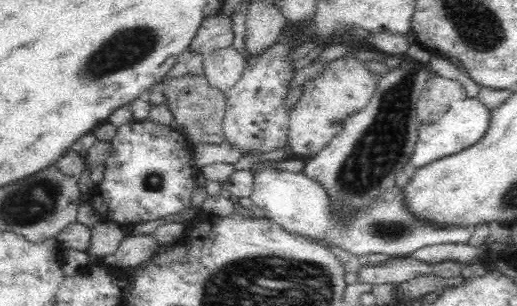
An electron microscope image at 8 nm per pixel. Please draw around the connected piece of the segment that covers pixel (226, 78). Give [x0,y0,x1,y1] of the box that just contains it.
[203,47,245,92]

